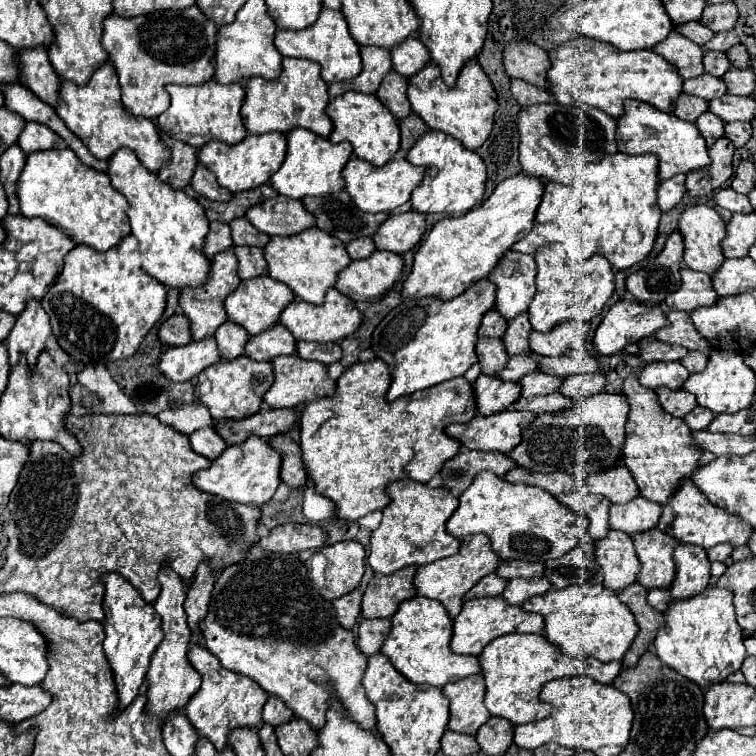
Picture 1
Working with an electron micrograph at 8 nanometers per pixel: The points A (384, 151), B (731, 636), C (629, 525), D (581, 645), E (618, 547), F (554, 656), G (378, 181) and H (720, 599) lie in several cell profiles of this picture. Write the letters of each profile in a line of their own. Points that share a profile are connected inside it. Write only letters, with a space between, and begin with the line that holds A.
A
B H
C
D
E
F
G

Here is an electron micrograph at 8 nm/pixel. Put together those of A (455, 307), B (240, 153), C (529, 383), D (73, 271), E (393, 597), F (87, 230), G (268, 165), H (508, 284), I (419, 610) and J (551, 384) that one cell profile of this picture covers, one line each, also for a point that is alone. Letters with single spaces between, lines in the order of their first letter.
A
B G
C J
D
E
F
H
I

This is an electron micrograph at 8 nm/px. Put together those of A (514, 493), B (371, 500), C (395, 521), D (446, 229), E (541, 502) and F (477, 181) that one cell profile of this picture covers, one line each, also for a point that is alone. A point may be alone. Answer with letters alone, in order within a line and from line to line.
A E
B
C
D
F

